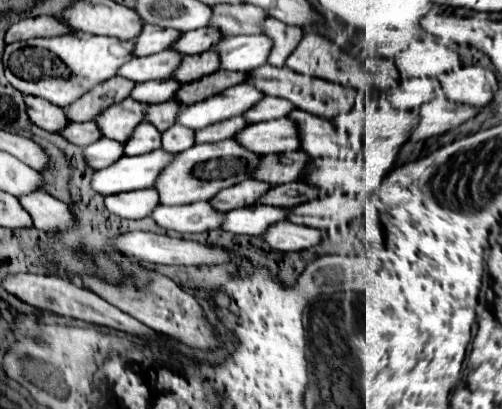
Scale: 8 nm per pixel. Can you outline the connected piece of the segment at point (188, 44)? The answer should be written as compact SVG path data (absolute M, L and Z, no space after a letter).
M200 28L180 34L180 38L170 46L178 54L200 54L212 48L220 40L220 34L214 28Z

